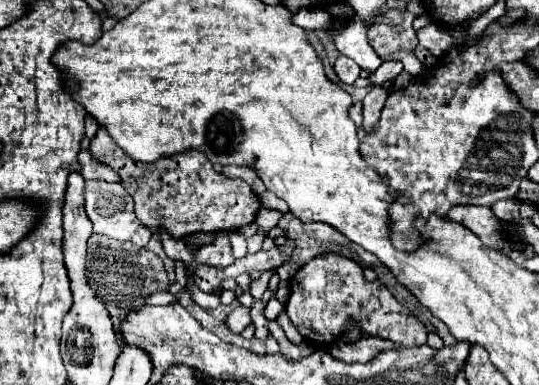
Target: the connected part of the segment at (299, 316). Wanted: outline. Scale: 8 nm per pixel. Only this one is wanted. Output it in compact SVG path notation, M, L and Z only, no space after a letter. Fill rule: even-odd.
M318 255L304 267L296 271L290 281L290 299L286 303L286 313L314 347L324 347L336 339L348 317L354 317L362 323L362 331L374 337L390 339L404 347L416 347L426 343L426 327L402 307L390 289L380 281L366 281L362 275L362 265L346 259L342 255Z

